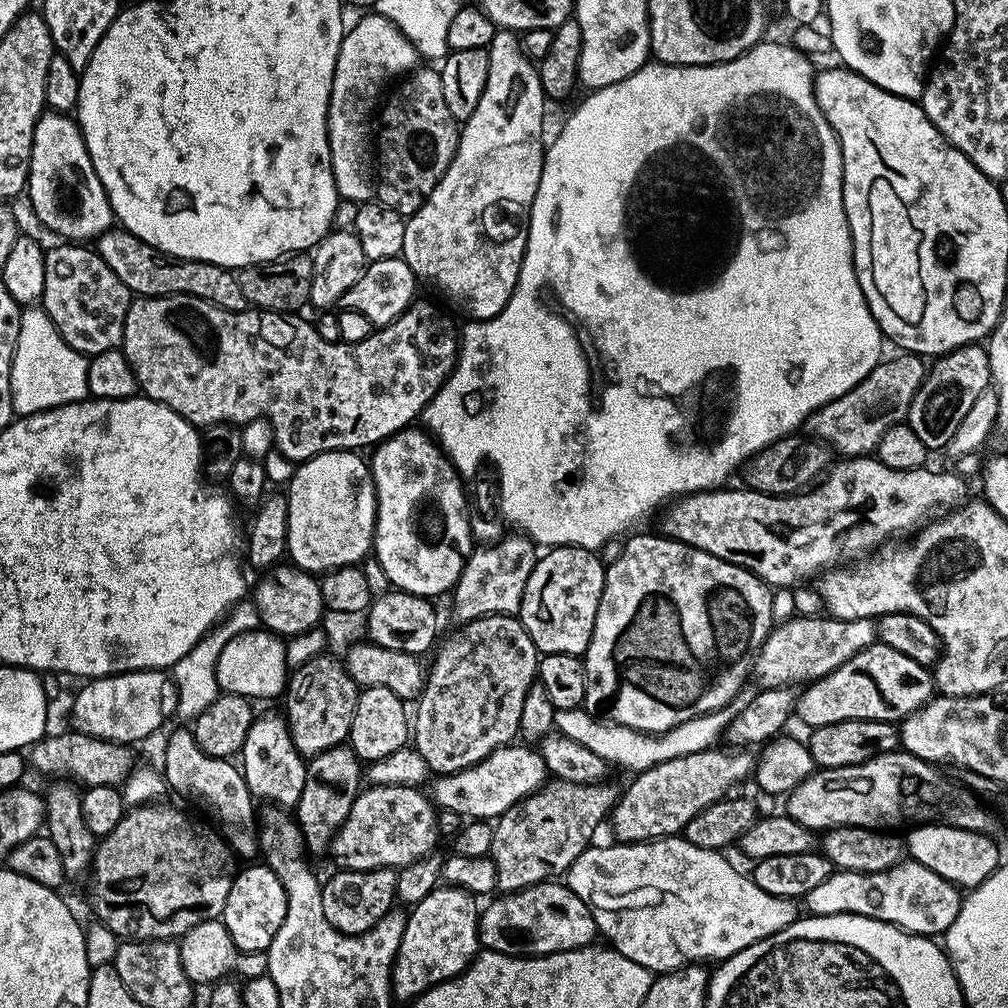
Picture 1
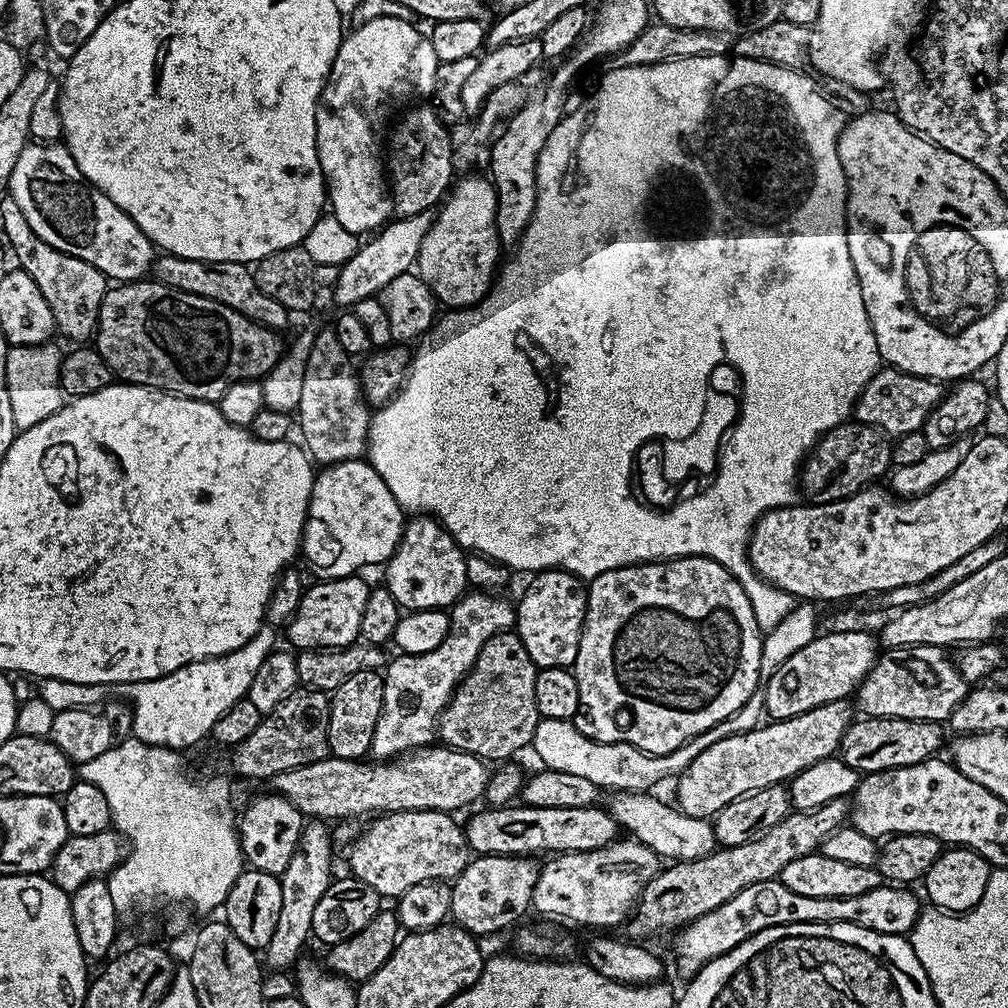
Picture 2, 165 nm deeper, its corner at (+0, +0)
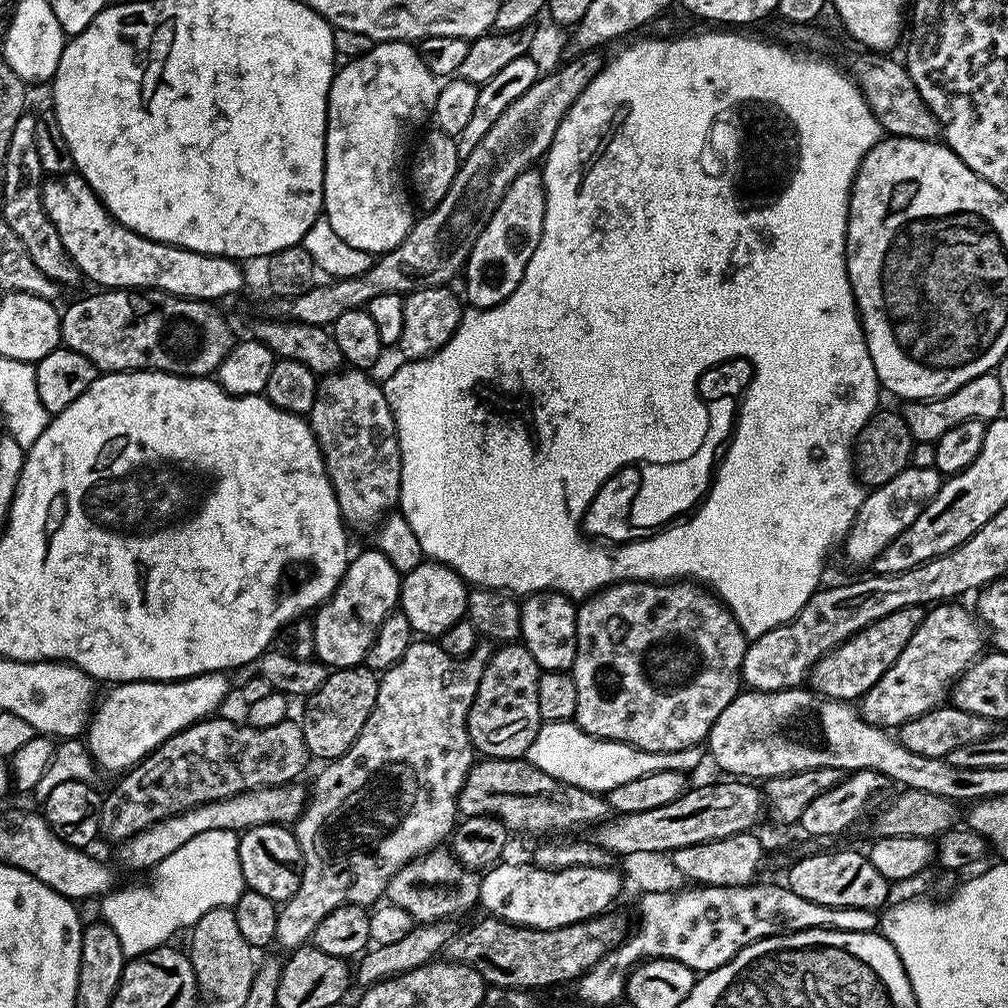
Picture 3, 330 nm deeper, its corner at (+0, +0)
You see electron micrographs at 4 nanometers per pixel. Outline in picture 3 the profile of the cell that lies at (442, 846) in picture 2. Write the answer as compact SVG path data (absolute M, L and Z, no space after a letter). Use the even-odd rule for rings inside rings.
M431 850L393 874L386 889L386 900L394 907L406 910L413 921L421 924L444 922L456 918L452 916L466 911L472 903L475 905L479 901L480 879L473 869L459 864L451 851Z

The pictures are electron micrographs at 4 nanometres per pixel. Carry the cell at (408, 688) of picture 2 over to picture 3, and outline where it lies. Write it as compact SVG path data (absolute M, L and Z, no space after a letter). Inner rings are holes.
M428 638L417 639L402 654L400 661L394 666L390 666L380 676L378 686L378 698L374 702L374 710L370 718L366 718L366 726L362 726L362 734L350 746L346 754L342 754L336 760L329 760L323 765L324 768L316 776L312 788L310 784L310 795L304 805L304 813L294 825L296 841L304 855L304 873L300 876L300 888L290 897L287 902L281 903L278 908L278 930L276 931L275 943L281 944L285 950L293 950L307 945L315 933L315 928L331 911L343 904L356 904L361 906L372 906L385 895L388 883L393 874L400 868L404 868L415 860L417 856L423 856L425 852L435 849L437 846L449 839L452 829L458 823L458 801L460 791L466 782L468 772L474 763L474 749L472 739L468 733L468 715L470 706L474 702L474 694L478 694L478 682L482 682L482 674L486 670L488 660L494 651L493 645L488 642L481 642L476 645L469 656L451 656L442 650L439 643Z

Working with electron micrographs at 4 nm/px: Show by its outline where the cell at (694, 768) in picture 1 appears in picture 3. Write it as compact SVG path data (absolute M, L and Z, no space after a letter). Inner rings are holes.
M940 602L925 611L918 630L914 630L914 638L906 642L906 650L902 650L894 666L860 697L858 711L866 722L885 730L896 730L901 724L945 703L952 685L986 648L985 625L969 612L960 602Z

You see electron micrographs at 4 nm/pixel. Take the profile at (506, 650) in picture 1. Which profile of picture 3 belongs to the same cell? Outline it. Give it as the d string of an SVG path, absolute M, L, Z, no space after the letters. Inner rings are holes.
M523 642L506 644L493 651L482 674L482 682L478 682L478 694L474 694L468 715L472 746L481 757L514 760L527 753L542 723L538 714L538 678L541 671L538 662L534 662L534 654L526 650Z

